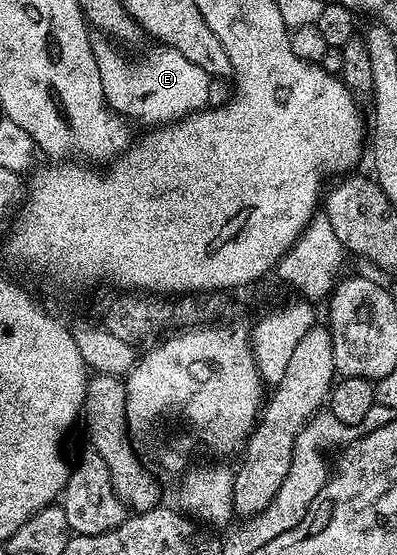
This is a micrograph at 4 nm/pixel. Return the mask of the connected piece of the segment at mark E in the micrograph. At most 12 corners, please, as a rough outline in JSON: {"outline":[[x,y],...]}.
{"outline":[[102,37],[106,104],[146,127],[201,112],[212,79],[175,49],[131,66]]}

